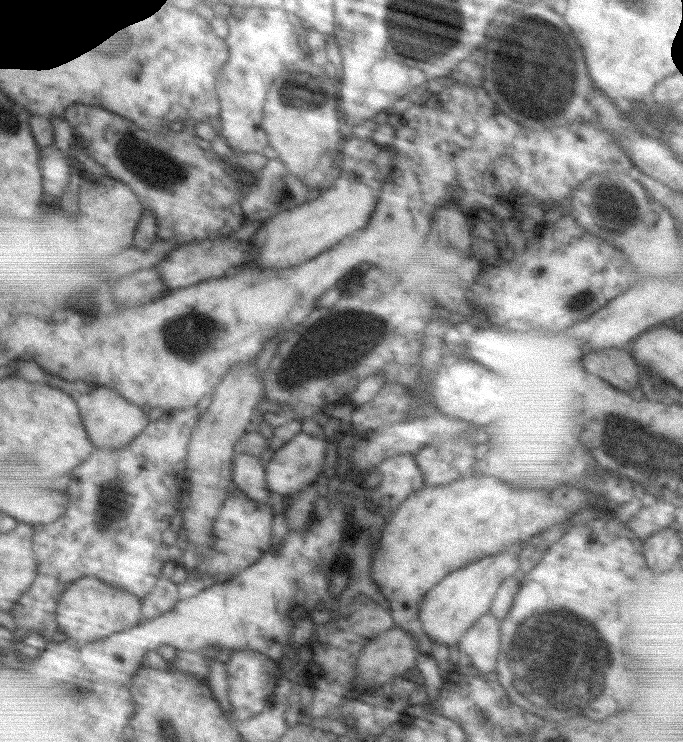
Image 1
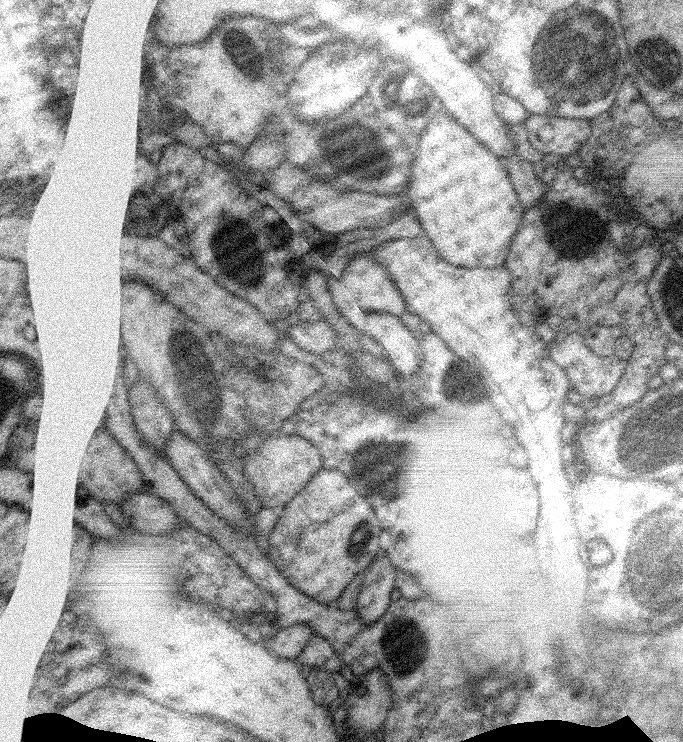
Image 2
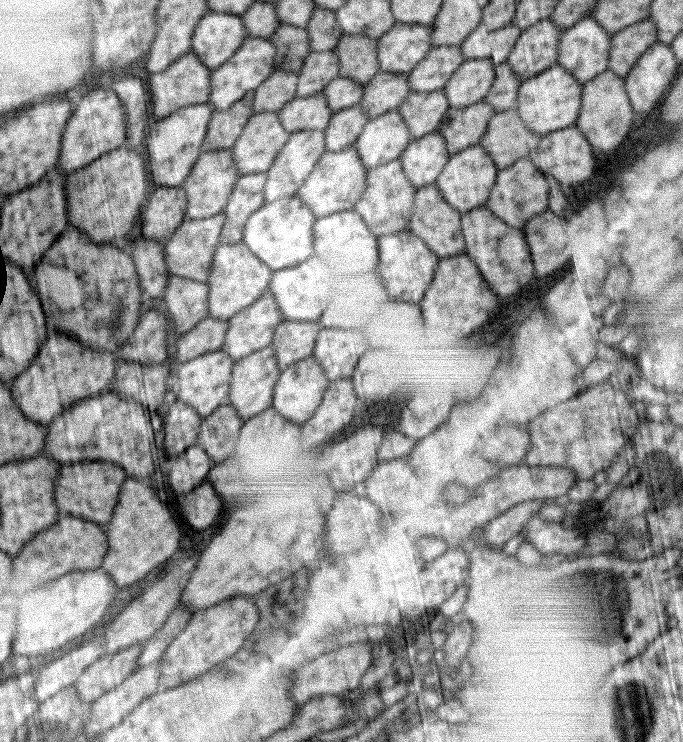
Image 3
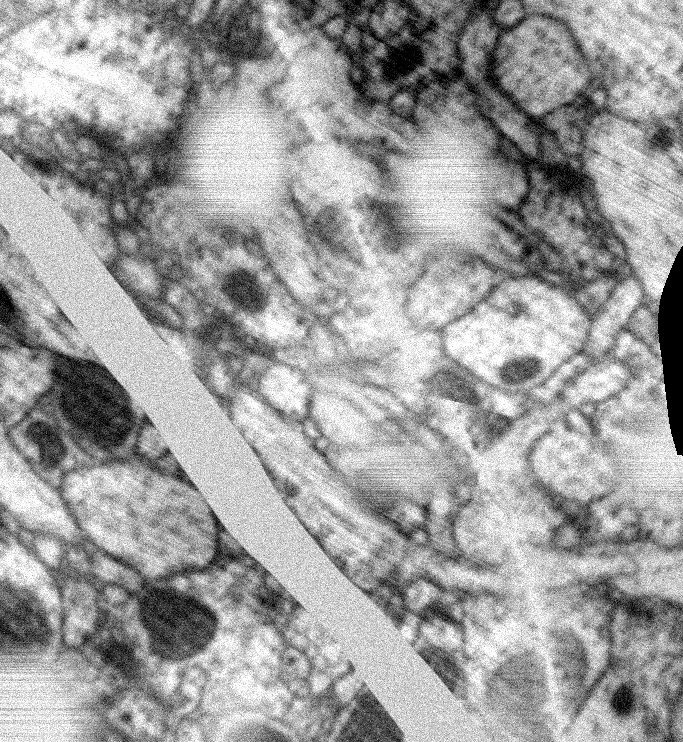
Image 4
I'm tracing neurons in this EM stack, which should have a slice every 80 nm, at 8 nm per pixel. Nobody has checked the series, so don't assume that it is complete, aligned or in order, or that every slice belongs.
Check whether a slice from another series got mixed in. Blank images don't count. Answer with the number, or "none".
3

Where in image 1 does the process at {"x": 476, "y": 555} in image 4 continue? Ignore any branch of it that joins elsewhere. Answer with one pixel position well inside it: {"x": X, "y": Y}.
{"x": 88, "y": 611}

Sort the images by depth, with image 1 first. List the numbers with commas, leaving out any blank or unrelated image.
1, 2, 4

